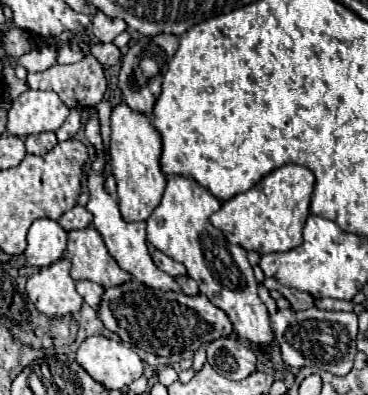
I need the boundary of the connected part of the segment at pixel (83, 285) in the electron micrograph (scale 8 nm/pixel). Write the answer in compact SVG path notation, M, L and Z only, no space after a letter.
M77 281L77 291L79 295L93 307L93 309L99 309L101 305L101 293L105 291L101 285L93 283L93 281Z

